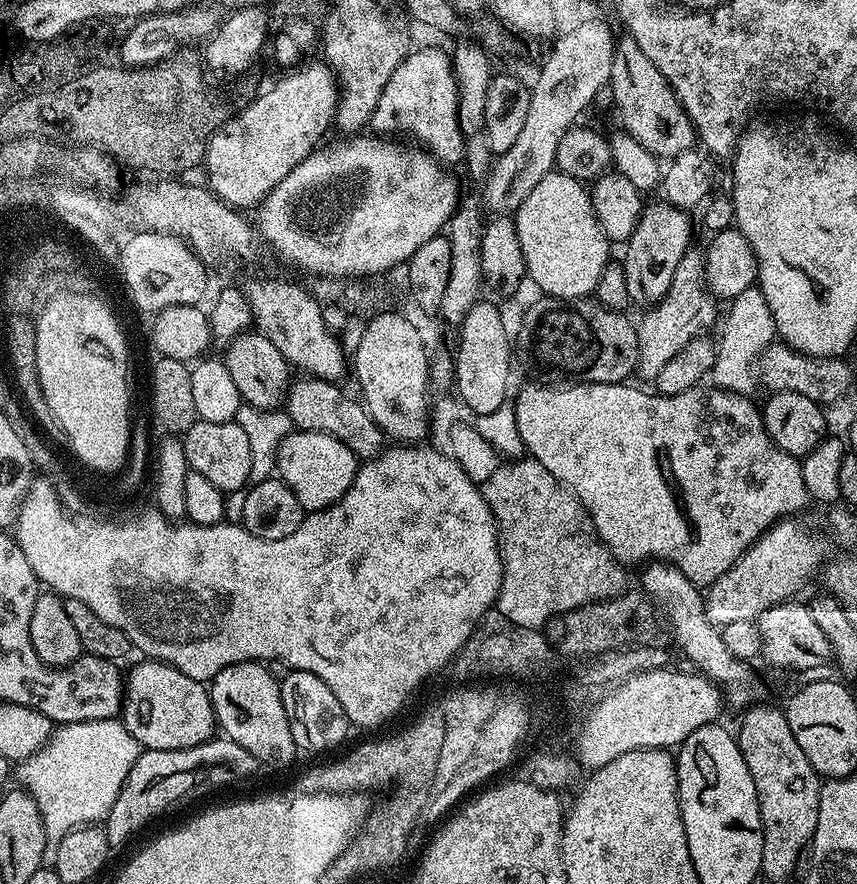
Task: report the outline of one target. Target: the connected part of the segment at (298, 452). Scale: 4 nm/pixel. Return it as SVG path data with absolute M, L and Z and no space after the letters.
M292 430L277 450L274 472L297 496L305 513L309 513L329 508L338 502L338 498L350 490L350 482L354 482L357 467L358 457L346 450L338 438L330 438L330 434Z

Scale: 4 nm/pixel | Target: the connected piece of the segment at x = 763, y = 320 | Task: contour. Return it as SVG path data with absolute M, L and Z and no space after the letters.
M753 286L742 290L727 305L728 313L723 313L724 329L720 332L720 340L716 344L716 361L710 373L710 380L717 388L725 392L752 394L757 391L756 360L763 354L768 345L777 339L774 318L770 314L770 306L766 306L764 296L759 287Z

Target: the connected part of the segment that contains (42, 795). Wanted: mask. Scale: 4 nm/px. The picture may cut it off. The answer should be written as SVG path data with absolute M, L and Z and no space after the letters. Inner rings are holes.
M120 718L59 725L52 737L18 768L19 783L37 803L47 839L55 842L76 828L107 821L108 811L141 751L140 743Z

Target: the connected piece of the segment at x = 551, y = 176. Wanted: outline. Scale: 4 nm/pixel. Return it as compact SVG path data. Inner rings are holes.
M557 170L550 171L534 190L530 190L530 198L522 202L522 206L514 213L516 225L516 241L524 255L524 270L529 281L533 280L541 288L543 295L565 302L588 298L598 286L598 278L602 278L602 270L610 262L608 248L610 242L604 237L604 231L598 226L598 218L592 209L592 198L589 189L581 181L568 177Z

